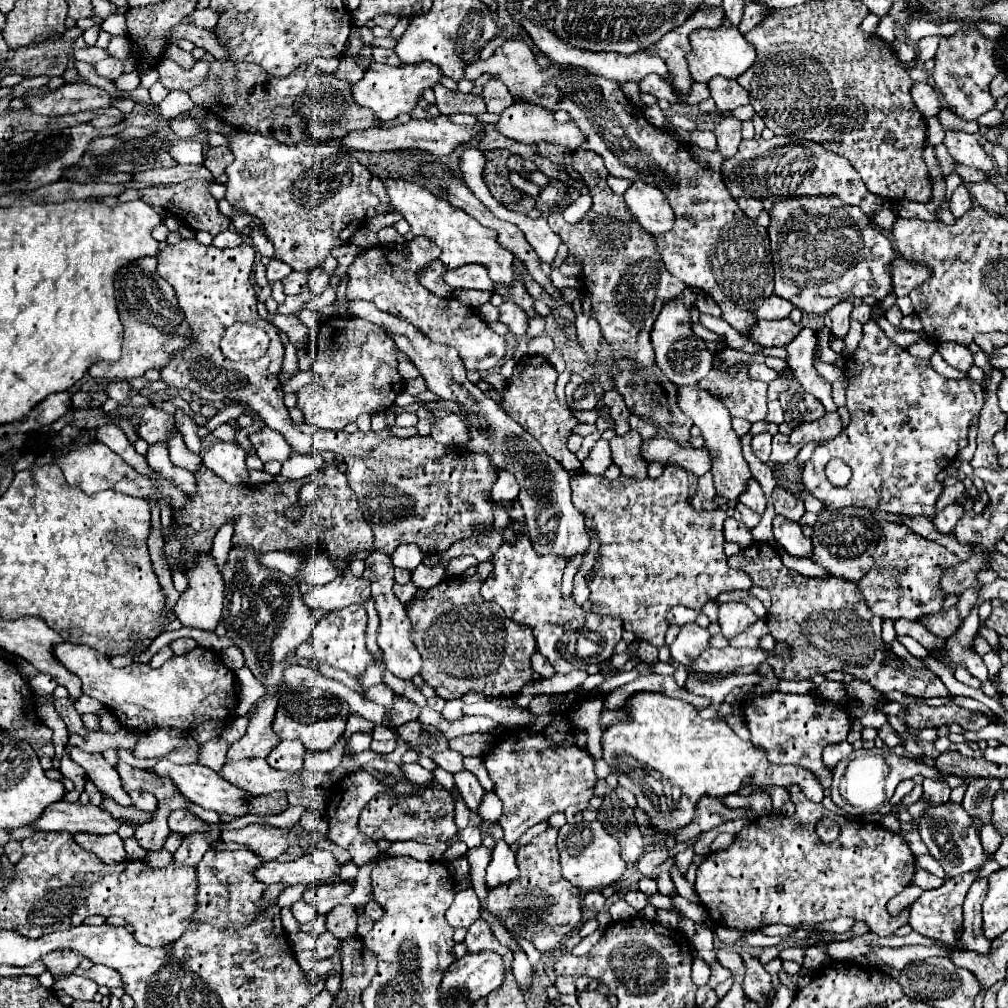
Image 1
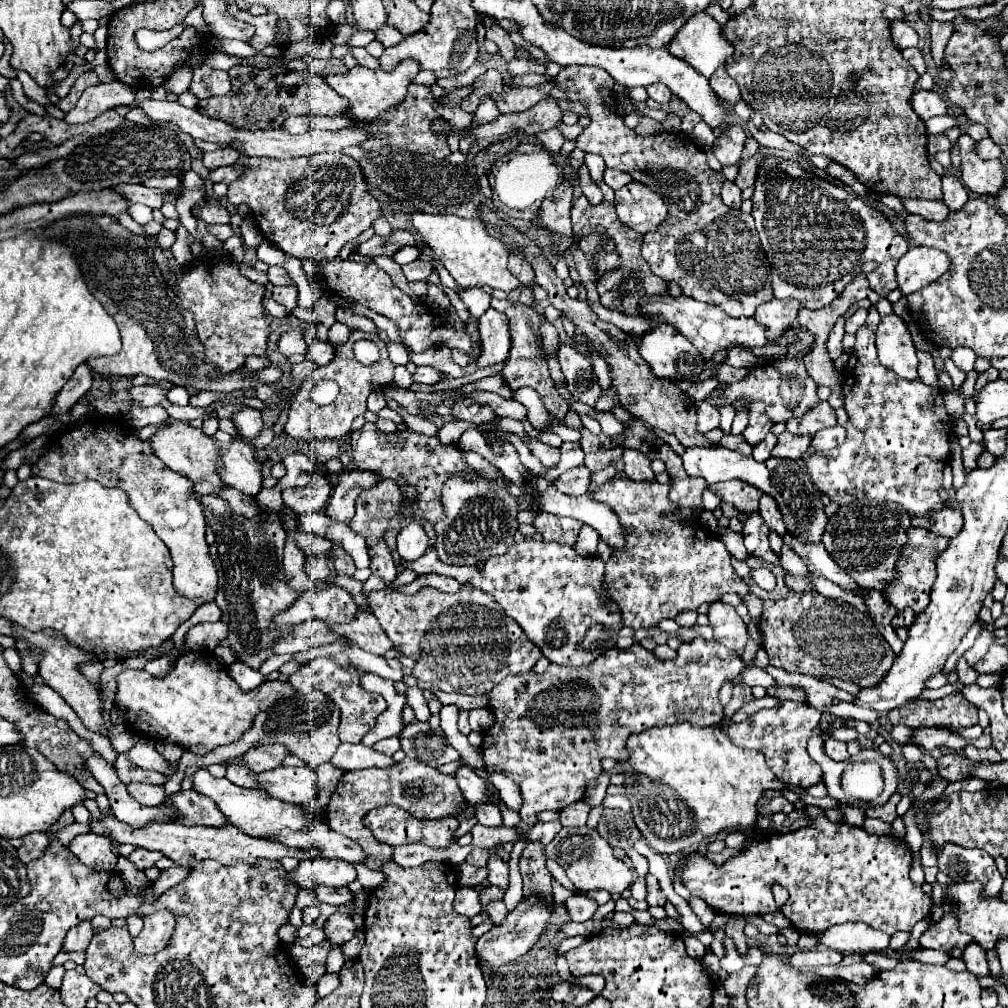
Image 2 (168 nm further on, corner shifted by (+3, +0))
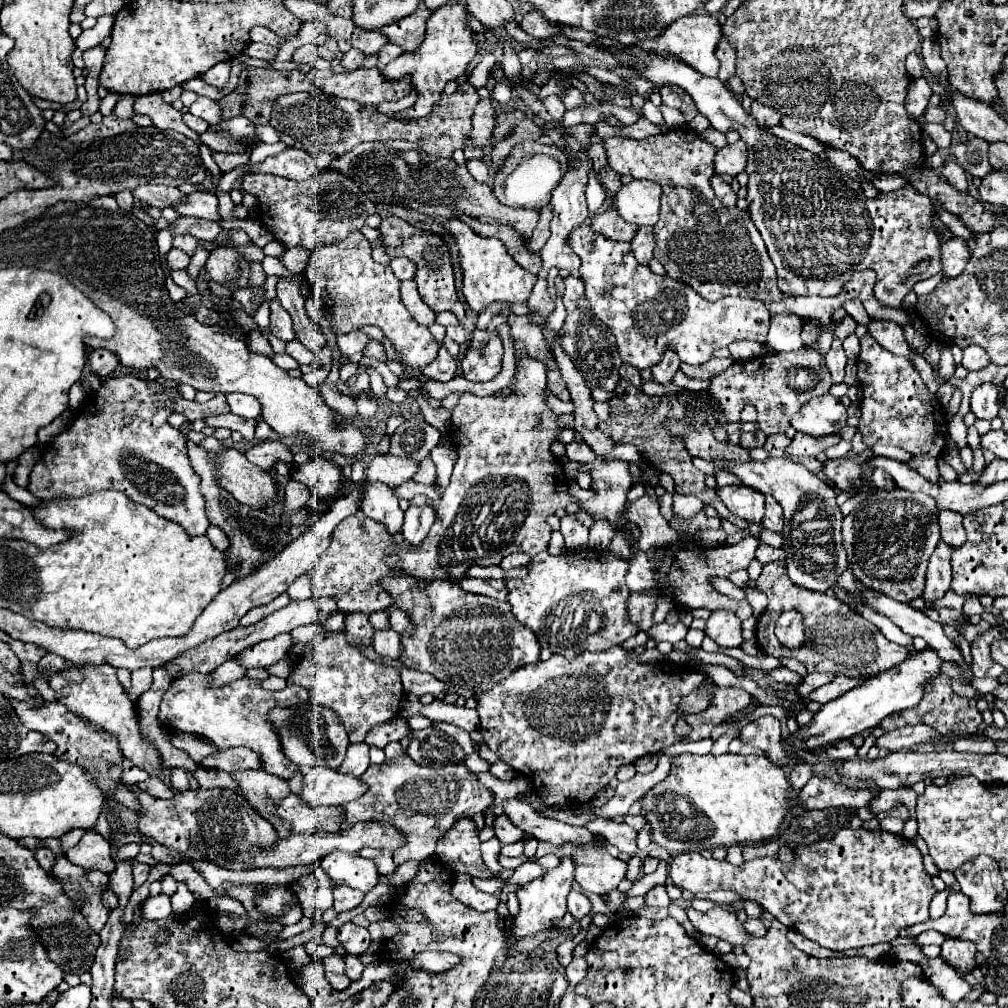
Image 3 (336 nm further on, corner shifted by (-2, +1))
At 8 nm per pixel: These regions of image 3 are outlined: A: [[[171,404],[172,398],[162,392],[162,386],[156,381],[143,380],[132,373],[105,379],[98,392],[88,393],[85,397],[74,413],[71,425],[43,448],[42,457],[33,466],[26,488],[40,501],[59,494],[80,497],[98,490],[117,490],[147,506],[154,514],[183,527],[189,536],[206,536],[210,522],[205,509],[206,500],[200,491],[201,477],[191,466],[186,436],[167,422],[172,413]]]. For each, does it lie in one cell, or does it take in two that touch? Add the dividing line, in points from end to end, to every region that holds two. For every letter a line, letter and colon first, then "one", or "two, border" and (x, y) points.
A: one

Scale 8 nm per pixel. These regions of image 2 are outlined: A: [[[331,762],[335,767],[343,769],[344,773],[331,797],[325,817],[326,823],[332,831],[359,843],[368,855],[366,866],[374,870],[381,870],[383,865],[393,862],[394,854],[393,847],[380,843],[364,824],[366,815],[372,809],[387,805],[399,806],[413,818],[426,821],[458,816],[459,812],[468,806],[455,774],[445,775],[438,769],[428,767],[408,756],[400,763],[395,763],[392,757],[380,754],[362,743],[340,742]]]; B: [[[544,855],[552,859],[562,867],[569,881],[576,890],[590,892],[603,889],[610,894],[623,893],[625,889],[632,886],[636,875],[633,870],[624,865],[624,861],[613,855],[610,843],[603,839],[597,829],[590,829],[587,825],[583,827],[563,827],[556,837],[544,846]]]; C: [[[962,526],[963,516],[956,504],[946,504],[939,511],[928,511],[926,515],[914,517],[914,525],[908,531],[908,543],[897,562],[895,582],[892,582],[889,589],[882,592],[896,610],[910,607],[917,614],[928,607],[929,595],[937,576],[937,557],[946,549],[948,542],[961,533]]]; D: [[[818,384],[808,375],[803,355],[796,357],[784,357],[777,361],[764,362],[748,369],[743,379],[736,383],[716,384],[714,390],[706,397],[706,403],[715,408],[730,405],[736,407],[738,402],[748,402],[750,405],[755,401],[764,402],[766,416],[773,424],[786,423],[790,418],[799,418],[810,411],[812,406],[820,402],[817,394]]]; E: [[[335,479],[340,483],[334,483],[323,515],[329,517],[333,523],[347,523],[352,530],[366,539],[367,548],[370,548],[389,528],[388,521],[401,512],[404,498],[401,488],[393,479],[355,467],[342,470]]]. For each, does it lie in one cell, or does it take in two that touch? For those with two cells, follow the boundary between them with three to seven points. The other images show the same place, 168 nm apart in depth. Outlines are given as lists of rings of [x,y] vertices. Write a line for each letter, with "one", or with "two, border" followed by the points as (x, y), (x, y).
A: two, border (394, 763), (383, 768), (354, 768), (344, 772)
B: one
C: two, border (913, 525), (923, 527), (933, 533), (951, 539)
D: one
E: two, border (385, 480), (364, 491), (355, 500), (355, 512), (348, 523)

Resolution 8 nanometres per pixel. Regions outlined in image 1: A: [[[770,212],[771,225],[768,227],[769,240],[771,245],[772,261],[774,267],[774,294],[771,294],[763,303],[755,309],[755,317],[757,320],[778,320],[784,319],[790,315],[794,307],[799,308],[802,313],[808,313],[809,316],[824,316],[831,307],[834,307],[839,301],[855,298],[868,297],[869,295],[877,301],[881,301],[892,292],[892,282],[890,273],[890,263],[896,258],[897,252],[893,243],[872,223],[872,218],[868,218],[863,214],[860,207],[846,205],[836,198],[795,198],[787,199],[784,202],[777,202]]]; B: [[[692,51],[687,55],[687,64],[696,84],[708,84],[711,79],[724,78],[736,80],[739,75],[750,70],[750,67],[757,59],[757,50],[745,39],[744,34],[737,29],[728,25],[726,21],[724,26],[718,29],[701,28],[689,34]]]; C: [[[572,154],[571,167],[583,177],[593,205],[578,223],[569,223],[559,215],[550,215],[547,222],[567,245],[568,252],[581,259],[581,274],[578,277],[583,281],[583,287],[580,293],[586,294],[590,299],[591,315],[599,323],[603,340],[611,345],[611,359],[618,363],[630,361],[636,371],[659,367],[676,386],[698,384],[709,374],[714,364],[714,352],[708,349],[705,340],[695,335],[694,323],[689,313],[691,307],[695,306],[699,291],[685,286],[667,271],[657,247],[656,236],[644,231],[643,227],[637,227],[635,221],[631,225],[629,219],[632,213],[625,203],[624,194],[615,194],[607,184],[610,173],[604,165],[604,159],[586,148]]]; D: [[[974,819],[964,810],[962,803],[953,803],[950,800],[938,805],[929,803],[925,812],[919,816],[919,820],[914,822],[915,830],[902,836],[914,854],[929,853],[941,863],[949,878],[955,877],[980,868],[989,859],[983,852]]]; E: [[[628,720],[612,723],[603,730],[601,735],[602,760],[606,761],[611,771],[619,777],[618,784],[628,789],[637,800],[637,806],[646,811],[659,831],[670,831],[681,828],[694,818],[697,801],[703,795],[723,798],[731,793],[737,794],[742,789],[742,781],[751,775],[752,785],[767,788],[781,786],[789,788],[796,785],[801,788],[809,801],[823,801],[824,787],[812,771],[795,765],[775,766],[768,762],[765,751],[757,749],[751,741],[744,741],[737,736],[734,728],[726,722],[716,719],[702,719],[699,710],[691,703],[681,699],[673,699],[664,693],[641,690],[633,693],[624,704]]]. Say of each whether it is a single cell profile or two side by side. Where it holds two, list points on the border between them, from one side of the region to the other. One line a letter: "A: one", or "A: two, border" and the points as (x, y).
A: two, border (773, 294), (785, 298), (794, 306)
B: one
C: two, border (685, 288), (661, 307), (652, 323), (650, 341), (656, 365)
D: two, border (915, 828), (921, 840), (928, 852)
E: one

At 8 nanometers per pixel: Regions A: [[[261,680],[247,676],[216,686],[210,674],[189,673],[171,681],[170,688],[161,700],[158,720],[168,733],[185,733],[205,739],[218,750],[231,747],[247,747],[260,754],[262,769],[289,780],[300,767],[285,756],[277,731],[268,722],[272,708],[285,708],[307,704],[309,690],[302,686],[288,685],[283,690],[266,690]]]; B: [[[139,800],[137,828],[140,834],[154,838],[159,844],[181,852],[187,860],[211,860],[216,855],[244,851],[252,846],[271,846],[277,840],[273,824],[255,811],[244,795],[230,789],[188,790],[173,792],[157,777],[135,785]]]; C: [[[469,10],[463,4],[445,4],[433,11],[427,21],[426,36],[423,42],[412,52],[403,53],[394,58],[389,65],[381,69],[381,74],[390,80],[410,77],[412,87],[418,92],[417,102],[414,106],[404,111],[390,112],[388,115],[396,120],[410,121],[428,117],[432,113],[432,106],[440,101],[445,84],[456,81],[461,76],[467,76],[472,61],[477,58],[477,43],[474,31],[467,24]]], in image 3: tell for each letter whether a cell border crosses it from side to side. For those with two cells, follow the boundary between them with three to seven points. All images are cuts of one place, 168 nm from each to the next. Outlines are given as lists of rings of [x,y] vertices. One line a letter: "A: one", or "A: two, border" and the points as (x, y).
A: one
B: two, border (135, 789), (140, 789), (143, 792), (163, 799), (168, 799), (175, 795)
C: one

